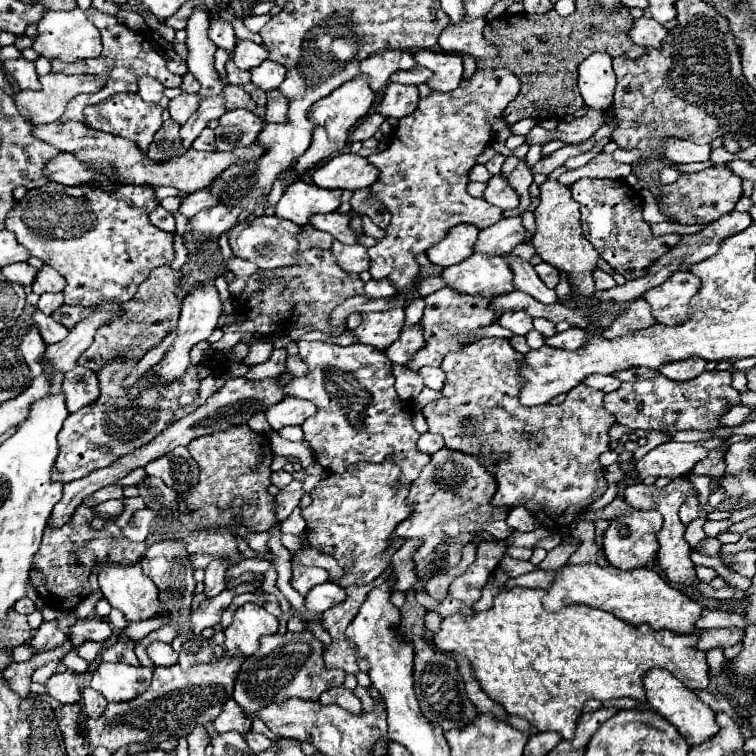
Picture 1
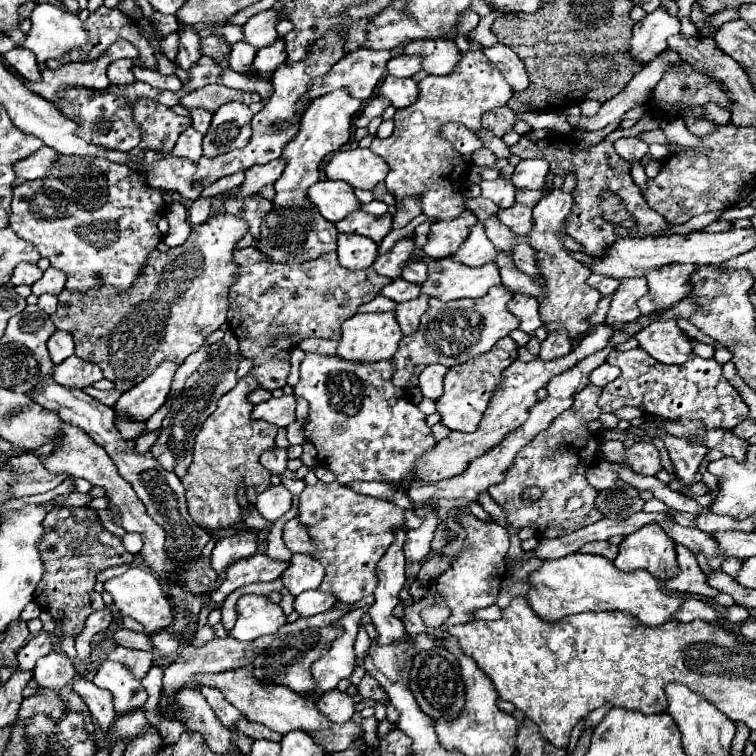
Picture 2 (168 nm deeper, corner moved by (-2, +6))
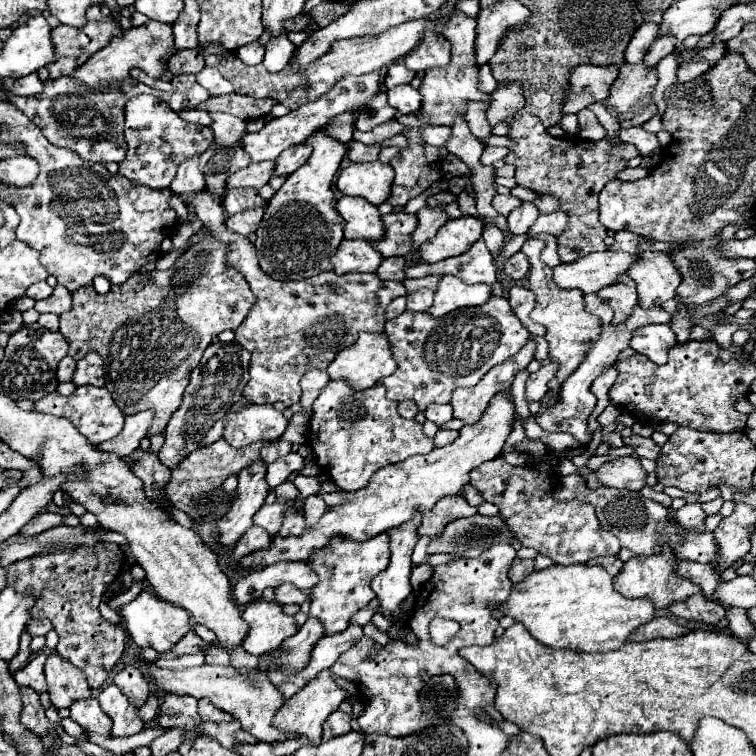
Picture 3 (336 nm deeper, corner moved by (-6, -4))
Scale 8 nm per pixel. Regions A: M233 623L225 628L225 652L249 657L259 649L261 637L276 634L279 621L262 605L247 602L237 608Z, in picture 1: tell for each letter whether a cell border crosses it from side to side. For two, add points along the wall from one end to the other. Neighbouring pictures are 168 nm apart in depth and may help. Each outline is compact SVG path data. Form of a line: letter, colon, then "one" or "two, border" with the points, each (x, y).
A: one

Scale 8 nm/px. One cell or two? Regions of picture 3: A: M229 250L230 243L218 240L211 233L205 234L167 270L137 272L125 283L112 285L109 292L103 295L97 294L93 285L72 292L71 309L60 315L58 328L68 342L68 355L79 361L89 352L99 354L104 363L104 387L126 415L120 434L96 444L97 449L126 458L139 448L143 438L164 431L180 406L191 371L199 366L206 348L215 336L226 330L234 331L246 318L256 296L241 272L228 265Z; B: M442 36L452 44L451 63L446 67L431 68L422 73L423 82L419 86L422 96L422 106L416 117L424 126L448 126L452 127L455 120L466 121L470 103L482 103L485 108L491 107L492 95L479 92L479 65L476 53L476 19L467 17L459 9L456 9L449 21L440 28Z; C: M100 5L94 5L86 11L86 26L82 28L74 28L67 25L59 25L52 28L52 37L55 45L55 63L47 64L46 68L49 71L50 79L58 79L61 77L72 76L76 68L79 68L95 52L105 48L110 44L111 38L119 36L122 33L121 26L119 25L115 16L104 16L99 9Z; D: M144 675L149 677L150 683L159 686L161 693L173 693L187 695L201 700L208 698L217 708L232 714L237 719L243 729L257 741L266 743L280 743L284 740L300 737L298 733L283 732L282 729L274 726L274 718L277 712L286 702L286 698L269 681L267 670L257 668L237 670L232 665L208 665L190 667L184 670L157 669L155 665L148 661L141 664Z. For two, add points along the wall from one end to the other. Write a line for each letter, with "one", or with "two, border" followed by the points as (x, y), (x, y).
A: two, border (126, 416), (131, 412), (151, 408), (154, 412), (154, 418), (146, 434), (147, 436)
B: one
C: one
D: one

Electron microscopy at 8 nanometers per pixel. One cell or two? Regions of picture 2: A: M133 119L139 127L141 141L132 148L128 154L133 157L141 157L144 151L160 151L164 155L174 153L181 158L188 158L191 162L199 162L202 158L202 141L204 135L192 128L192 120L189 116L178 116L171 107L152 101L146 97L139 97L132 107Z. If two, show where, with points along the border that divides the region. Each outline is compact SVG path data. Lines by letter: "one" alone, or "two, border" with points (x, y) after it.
A: two, border (191, 127), (188, 126), (178, 136), (172, 147), (172, 152)

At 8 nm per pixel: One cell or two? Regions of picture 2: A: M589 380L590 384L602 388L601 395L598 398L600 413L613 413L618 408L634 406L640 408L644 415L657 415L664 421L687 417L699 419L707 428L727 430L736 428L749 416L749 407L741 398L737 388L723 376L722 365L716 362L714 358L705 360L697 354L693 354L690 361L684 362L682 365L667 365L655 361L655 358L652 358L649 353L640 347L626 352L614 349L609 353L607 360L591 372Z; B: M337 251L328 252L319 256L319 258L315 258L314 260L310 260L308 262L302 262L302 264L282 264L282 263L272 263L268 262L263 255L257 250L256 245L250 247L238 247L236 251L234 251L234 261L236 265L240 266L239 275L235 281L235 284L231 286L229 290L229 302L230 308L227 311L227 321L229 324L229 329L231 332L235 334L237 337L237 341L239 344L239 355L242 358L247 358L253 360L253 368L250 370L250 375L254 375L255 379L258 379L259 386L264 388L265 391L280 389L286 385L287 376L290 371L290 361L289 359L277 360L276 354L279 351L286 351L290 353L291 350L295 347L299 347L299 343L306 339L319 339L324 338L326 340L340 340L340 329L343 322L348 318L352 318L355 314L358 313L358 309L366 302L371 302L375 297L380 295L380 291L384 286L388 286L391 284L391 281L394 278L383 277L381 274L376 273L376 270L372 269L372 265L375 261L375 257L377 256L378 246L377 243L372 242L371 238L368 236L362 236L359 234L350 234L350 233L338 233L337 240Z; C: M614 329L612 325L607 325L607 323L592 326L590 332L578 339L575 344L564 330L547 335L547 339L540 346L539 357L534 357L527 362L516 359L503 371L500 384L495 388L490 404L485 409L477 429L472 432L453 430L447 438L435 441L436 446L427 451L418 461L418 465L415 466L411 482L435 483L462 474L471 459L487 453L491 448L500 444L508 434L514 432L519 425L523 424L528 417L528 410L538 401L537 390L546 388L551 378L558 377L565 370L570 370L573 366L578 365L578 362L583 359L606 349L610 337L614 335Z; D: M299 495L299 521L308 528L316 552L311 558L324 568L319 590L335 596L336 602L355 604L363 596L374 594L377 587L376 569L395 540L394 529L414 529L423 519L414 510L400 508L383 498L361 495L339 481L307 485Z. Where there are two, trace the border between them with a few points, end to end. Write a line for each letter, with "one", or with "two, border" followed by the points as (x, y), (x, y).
A: two, border (606, 361), (617, 366), (620, 371), (602, 389)
B: two, border (336, 251), (337, 260), (344, 267), (353, 269), (371, 267)
C: two, border (573, 343), (565, 354), (558, 357), (546, 360), (539, 357)
D: one

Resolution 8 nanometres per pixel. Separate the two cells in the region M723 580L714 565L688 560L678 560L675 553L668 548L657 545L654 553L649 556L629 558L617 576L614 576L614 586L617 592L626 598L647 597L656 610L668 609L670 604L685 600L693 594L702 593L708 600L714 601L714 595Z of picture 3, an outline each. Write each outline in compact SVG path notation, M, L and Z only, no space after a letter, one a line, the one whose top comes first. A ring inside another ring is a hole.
M657 545L654 553L649 556L633 555L629 558L619 574L614 576L614 586L615 590L626 598L649 598L656 610L668 609L673 602L701 593L700 586L678 574L678 558L675 557L675 553L670 548L660 545Z
M684 559L678 560L678 574L700 586L703 596L711 601L715 600L717 587L723 582L714 565Z

